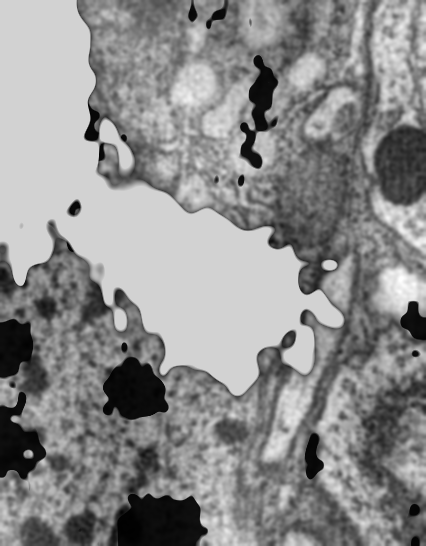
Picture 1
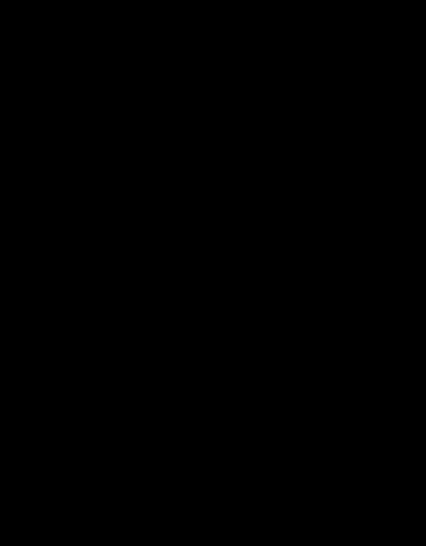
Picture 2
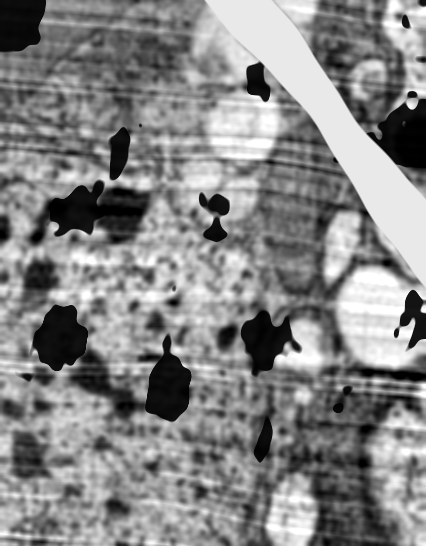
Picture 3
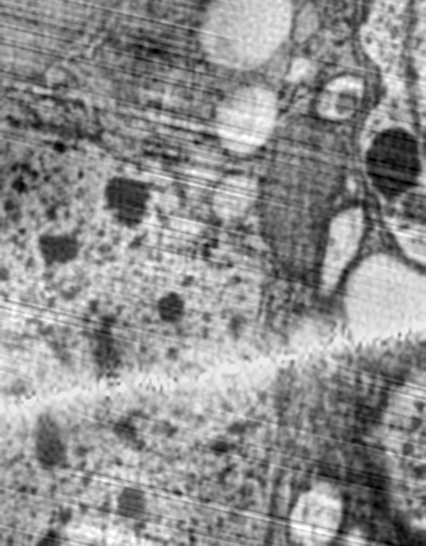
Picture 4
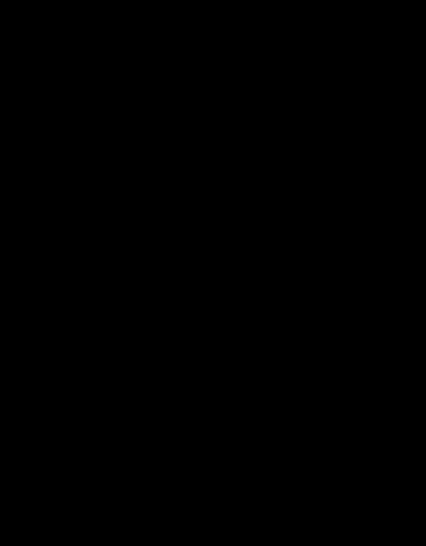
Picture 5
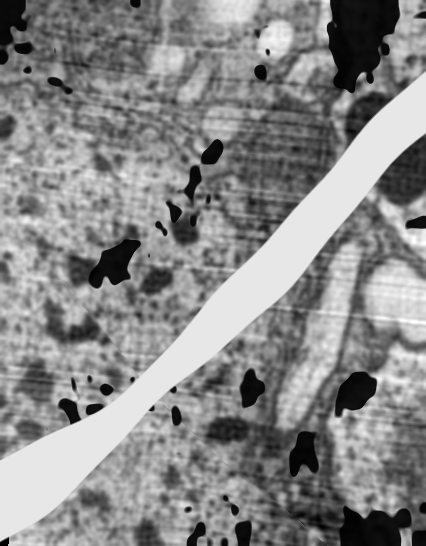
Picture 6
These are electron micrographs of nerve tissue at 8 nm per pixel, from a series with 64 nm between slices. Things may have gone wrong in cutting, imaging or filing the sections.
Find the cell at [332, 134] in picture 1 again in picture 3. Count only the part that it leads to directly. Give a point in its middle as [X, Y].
[370, 77]

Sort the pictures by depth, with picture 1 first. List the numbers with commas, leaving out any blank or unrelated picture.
1, 6, 4, 3

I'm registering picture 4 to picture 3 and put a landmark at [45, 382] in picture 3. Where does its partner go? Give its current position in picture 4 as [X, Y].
[63, 362]

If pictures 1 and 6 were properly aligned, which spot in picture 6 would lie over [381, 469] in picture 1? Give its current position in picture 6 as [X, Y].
[384, 475]

